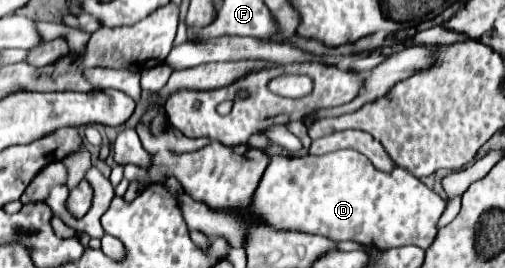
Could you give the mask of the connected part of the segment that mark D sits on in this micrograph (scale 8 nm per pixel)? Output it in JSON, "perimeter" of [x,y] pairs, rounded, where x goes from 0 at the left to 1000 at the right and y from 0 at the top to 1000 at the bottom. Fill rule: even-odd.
{"perimeter":[[[681,556],[650,571],[638,586],[598,578],[598,586],[539,586],[491,772],[471,780],[420,780],[408,757],[388,757],[372,728],[356,728],[356,780],[372,854],[392,854],[412,884],[448,877],[459,922],[483,922],[491,892],[495,840],[527,840],[543,862],[606,862],[618,877],[638,877],[657,899],[705,899],[741,929],[776,929],[796,914],[828,914],[848,929],[863,884],[863,832],[883,780],[883,750],[871,743],[851,698],[844,698],[828,660],[820,660],[800,623],[780,623],[776,638],[749,638],[717,571]]]}

